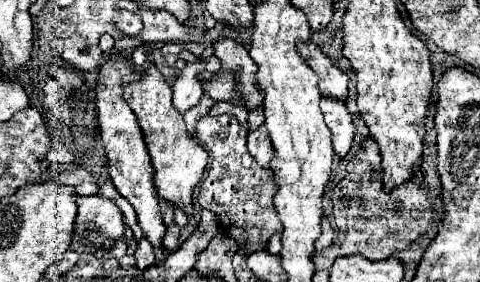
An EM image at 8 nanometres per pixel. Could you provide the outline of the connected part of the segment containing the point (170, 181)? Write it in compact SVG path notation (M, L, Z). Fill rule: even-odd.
M155 63L147 65L141 81L129 83L123 87L123 99L135 113L139 127L143 131L145 145L147 145L147 151L151 155L151 165L153 165L153 183L155 183L159 197L173 203L185 215L193 215L193 189L203 177L209 155L201 147L201 143L195 141L187 133L183 115L171 103L171 87L163 79Z

